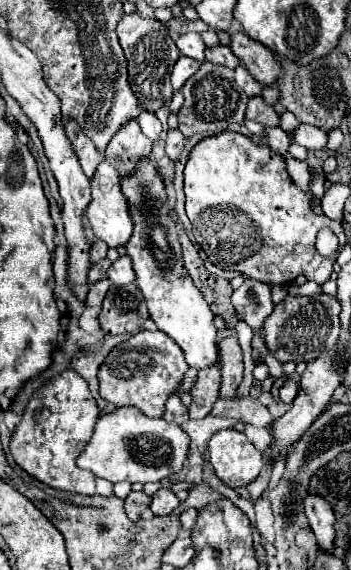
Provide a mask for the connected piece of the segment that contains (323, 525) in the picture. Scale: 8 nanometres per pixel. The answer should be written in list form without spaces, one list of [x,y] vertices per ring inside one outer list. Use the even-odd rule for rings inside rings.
[[[309,494],[305,498],[305,514],[309,518],[311,530],[317,538],[317,546],[323,552],[335,554],[335,514],[331,510],[331,506],[327,506],[327,500],[323,500],[321,496]]]

